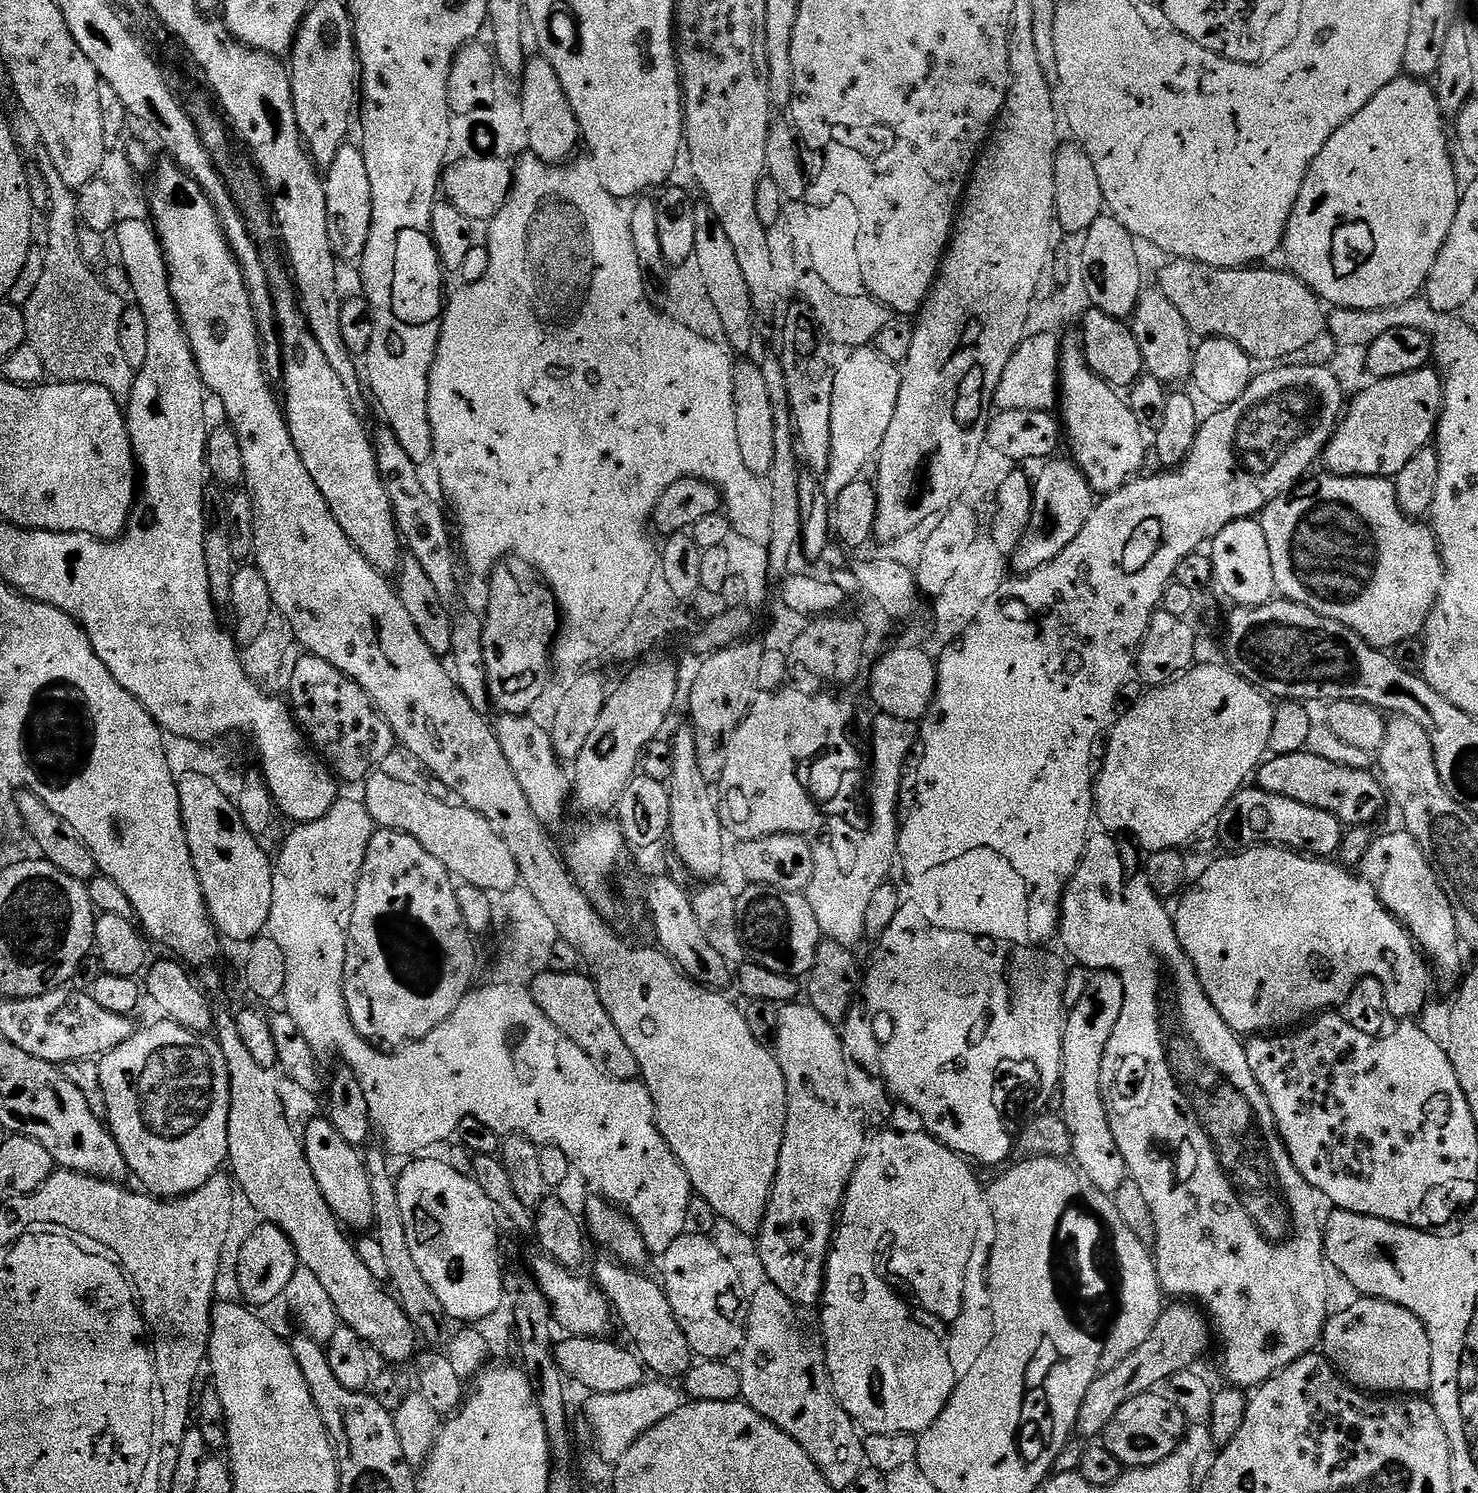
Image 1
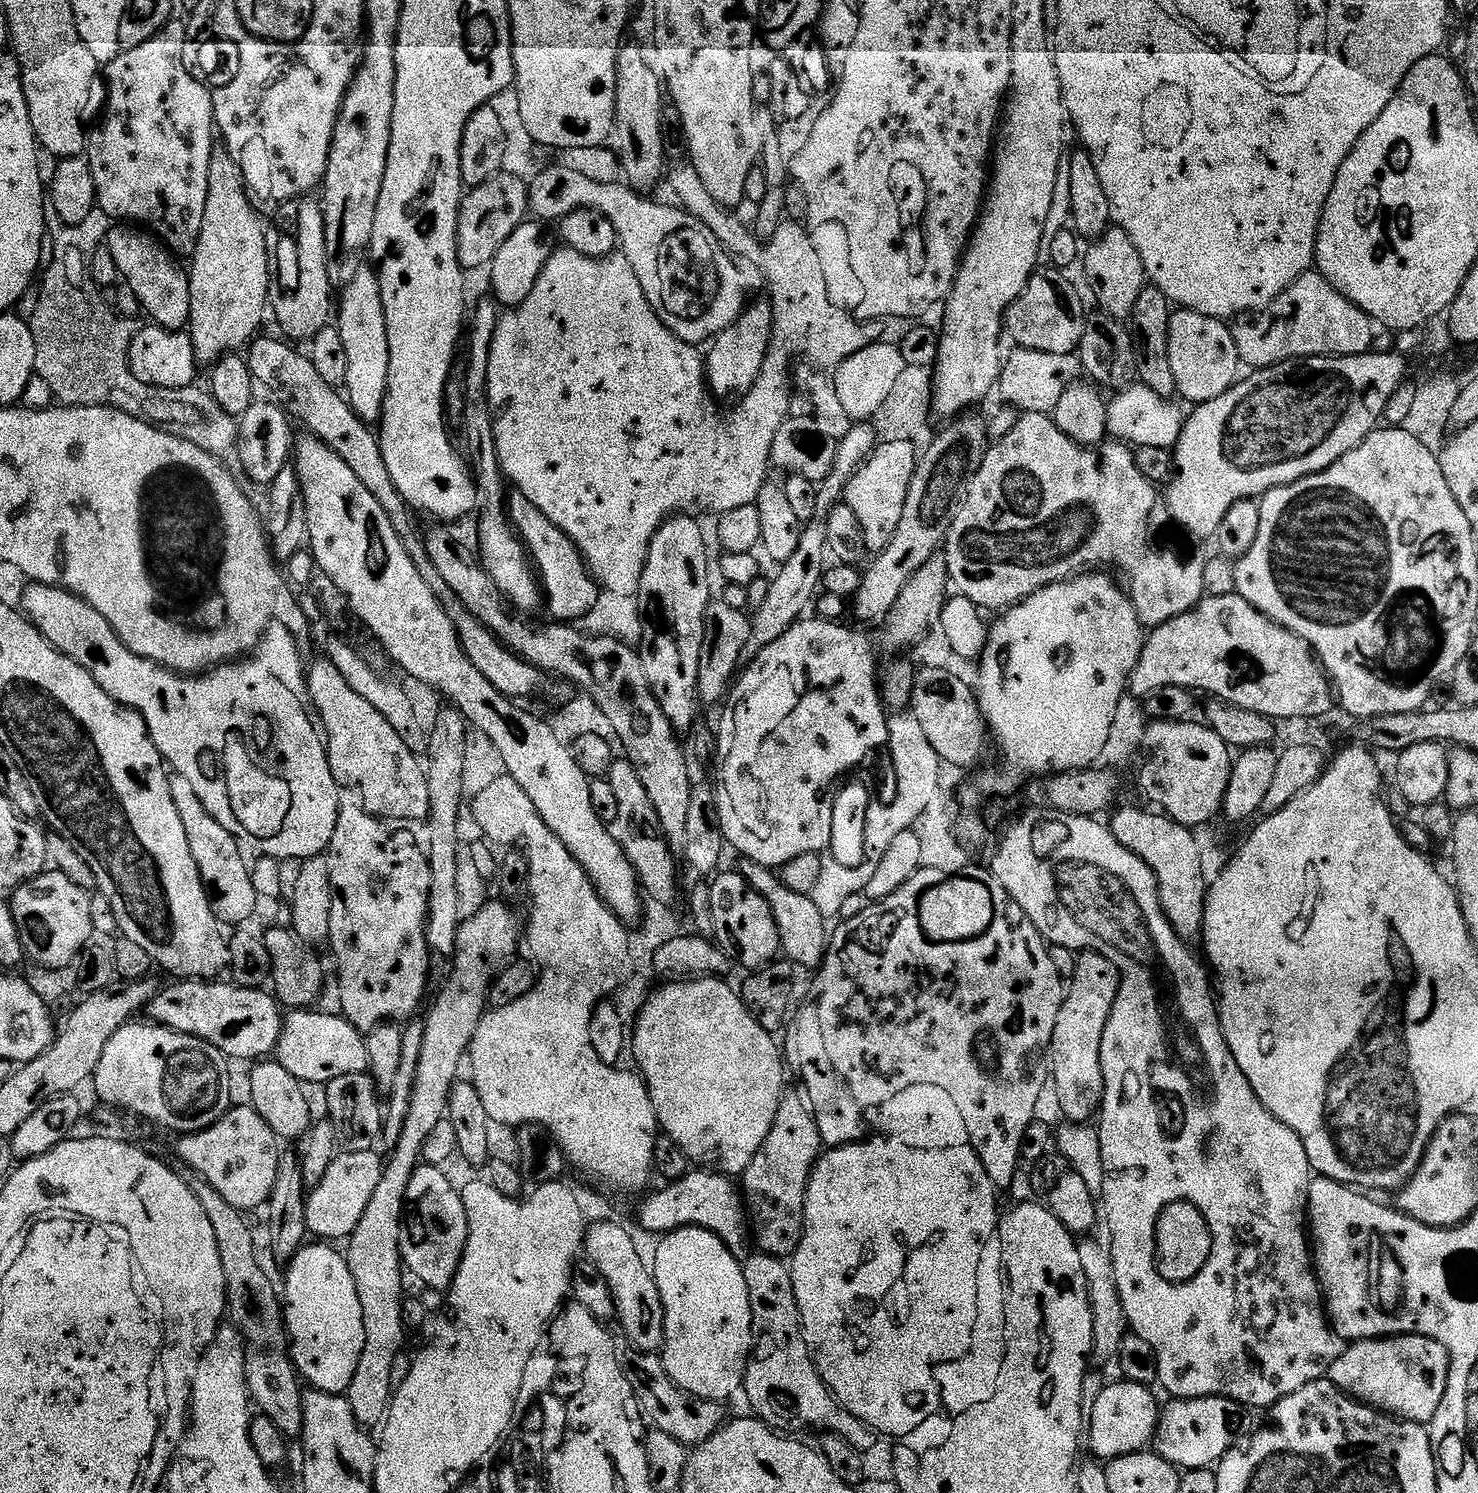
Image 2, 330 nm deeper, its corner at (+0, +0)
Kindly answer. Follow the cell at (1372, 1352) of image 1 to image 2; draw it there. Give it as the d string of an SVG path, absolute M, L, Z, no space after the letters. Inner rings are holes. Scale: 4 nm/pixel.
M1390 1336L1349 1343L1337 1356L1327 1379L1340 1391L1393 1418L1431 1425L1448 1389L1448 1352L1425 1336Z

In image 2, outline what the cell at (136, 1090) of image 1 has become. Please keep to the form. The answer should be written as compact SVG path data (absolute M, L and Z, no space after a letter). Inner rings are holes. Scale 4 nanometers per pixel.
M129 1022L123 1028L118 1029L114 1034L114 1038L110 1038L110 1042L106 1042L106 1050L102 1050L102 1058L98 1062L94 1077L96 1092L104 1099L101 1101L116 1110L125 1108L126 1111L133 1112L134 1115L141 1116L142 1119L149 1120L150 1123L157 1124L160 1128L169 1128L172 1132L178 1132L177 1134L200 1132L222 1119L234 1104L234 1100L232 1100L232 1076L228 1073L229 1057L221 1054L213 1044L205 1040L199 1040L181 1032L172 1032L168 1028L162 1027L161 1024L153 1024L151 1022L143 1022L144 1024L136 1023Z

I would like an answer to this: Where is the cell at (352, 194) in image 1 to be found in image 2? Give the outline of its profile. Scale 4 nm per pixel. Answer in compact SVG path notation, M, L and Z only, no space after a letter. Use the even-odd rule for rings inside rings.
M361 266L352 281L339 293L338 315L334 324L342 334L342 346L346 346L346 378L343 382L343 387L348 388L346 399L358 418L372 426L383 417L384 399L388 397L390 342L386 330L386 310L382 306L380 277L369 268Z

